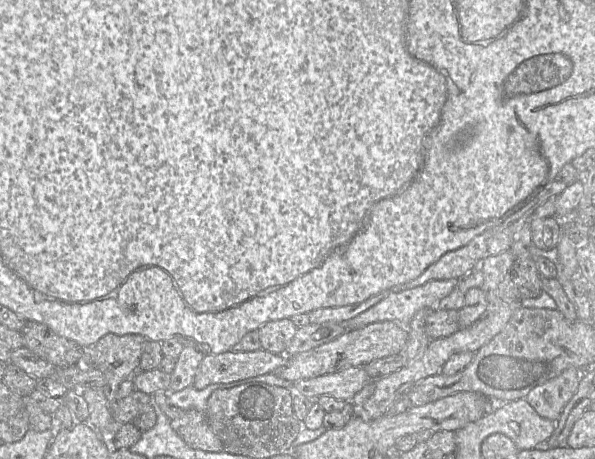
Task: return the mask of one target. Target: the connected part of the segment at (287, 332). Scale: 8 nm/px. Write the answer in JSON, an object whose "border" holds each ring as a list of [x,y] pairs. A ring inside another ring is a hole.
{"border":[[[289,318],[265,323],[257,330],[261,348],[275,354],[286,354],[297,328]]]}

